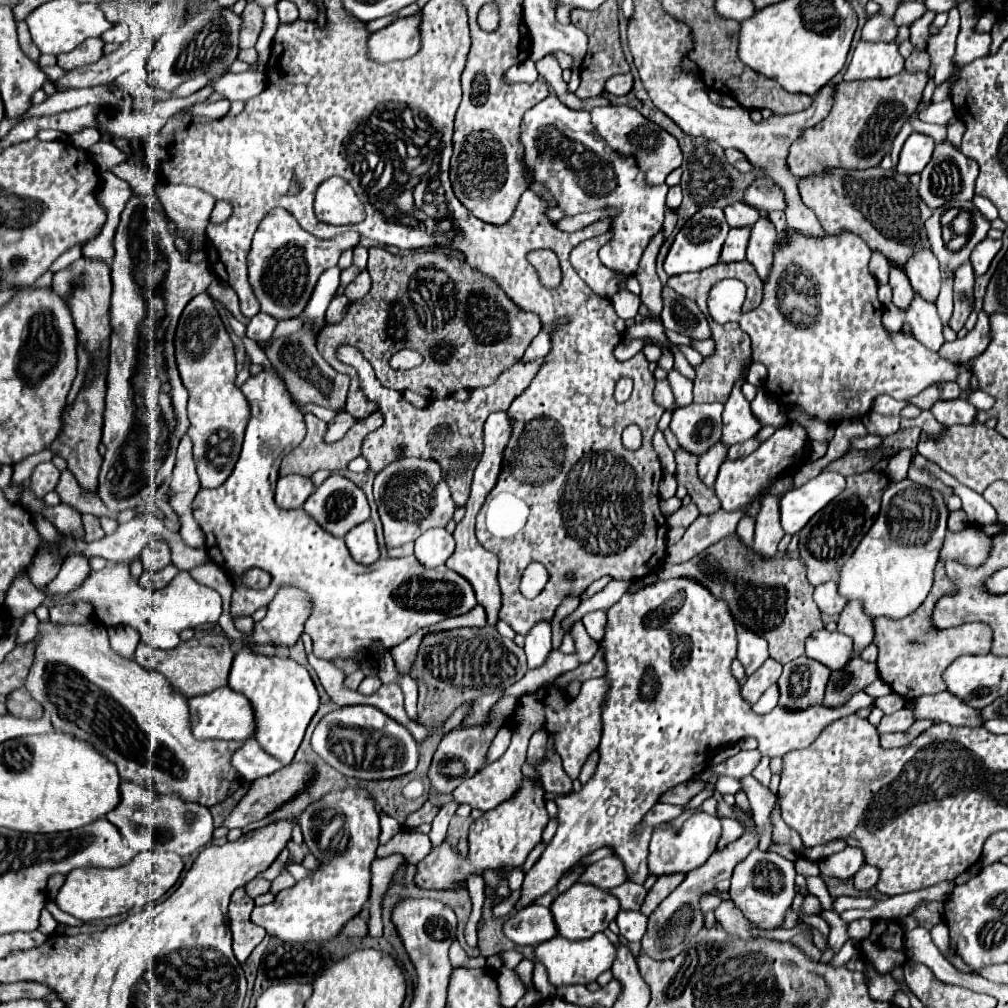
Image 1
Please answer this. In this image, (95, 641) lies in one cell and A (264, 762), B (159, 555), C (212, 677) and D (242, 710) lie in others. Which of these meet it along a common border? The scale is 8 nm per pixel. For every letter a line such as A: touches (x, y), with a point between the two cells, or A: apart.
A: touches (232, 765)
B: apart
C: touches (160, 674)
D: touches (207, 738)

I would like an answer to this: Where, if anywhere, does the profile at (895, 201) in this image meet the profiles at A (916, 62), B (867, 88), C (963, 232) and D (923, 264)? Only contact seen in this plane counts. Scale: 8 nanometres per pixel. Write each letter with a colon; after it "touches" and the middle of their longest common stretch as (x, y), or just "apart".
A: apart
B: touches (838, 167)
C: touches (925, 228)
D: touches (913, 252)

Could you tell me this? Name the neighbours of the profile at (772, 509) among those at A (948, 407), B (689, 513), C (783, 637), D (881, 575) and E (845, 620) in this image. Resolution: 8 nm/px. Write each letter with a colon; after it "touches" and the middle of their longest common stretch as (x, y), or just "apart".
A: apart
B: apart
C: touches (761, 556)
D: apart
E: apart

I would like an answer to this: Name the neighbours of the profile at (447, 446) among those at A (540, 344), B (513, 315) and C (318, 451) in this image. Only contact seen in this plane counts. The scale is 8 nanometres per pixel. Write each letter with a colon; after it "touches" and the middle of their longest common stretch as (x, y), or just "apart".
A: touches (531, 361)
B: touches (358, 373)
C: touches (373, 430)

